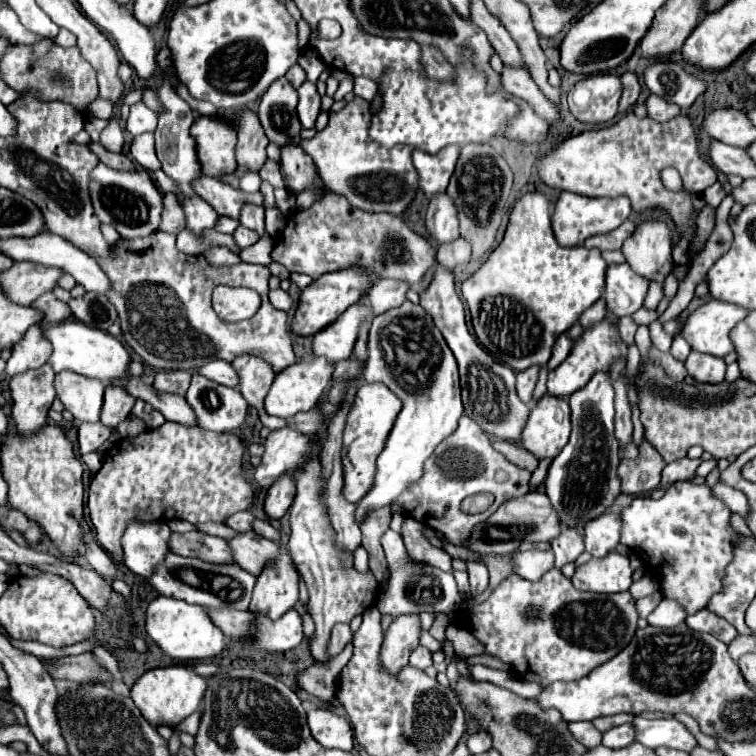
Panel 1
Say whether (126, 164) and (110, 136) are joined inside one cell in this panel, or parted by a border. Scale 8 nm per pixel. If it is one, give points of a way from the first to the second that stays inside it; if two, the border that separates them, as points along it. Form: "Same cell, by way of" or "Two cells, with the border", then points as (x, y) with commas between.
Two cells, with the border (99, 143), (101, 143), (101, 145), (103, 145), (105, 149), (108, 149), (109, 151), (115, 153), (124, 151)

